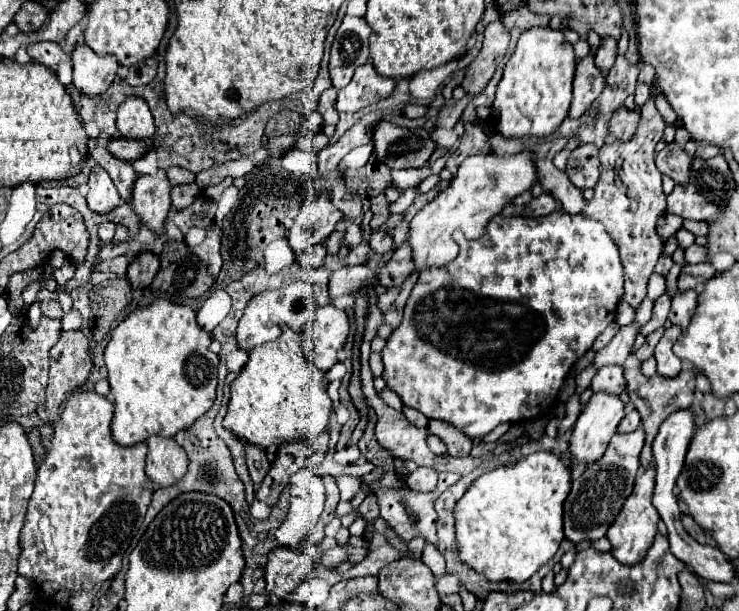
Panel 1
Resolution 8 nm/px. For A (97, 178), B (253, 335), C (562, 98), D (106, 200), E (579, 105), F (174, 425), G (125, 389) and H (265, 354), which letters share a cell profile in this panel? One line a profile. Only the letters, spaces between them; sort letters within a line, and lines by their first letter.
A D
B
C
E
F G
H

